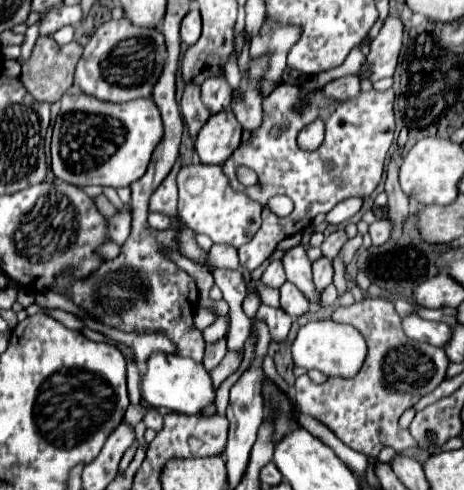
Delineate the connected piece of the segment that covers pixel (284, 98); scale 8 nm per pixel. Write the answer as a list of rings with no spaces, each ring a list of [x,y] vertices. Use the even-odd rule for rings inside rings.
[[[283,83],[263,101],[263,123],[251,133],[249,141],[241,143],[237,151],[225,161],[223,171],[235,191],[243,191],[253,201],[263,205],[263,225],[255,237],[239,247],[241,267],[252,272],[261,267],[275,251],[277,243],[305,229],[315,215],[329,213],[339,201],[349,197],[367,197],[375,191],[383,175],[383,161],[391,147],[395,133],[395,95],[387,91],[361,91],[347,101],[335,101],[323,95],[323,89],[311,91],[305,99],[301,87]],[[323,119],[325,141],[317,151],[301,151],[297,147],[297,133],[307,123]],[[237,167],[249,167],[257,173],[261,185],[245,187],[237,179]],[[275,195],[287,195],[295,209],[287,217],[269,211],[267,201]]]

